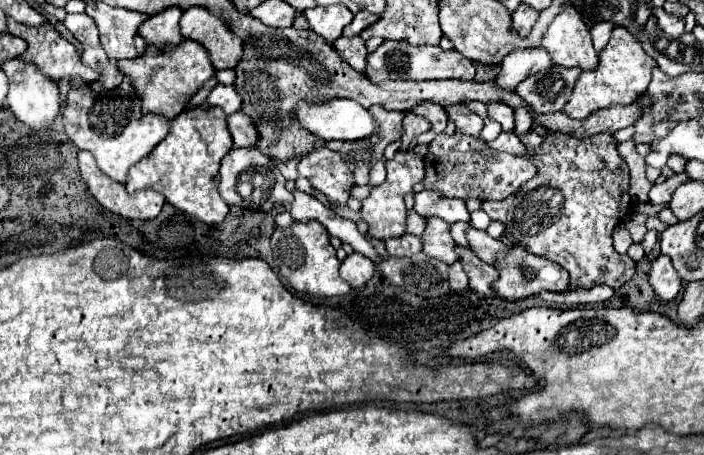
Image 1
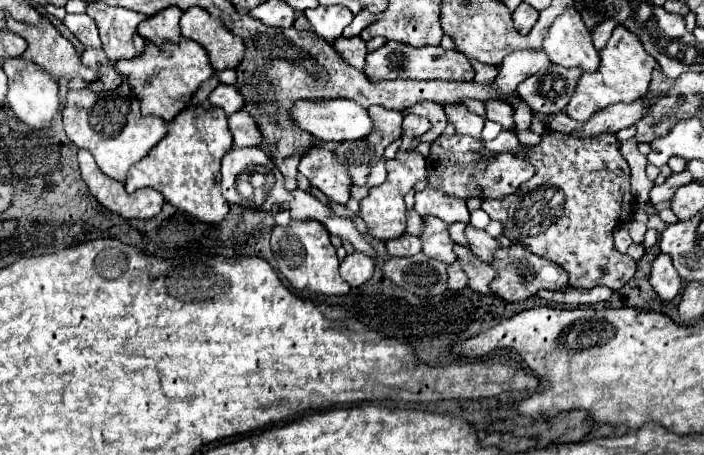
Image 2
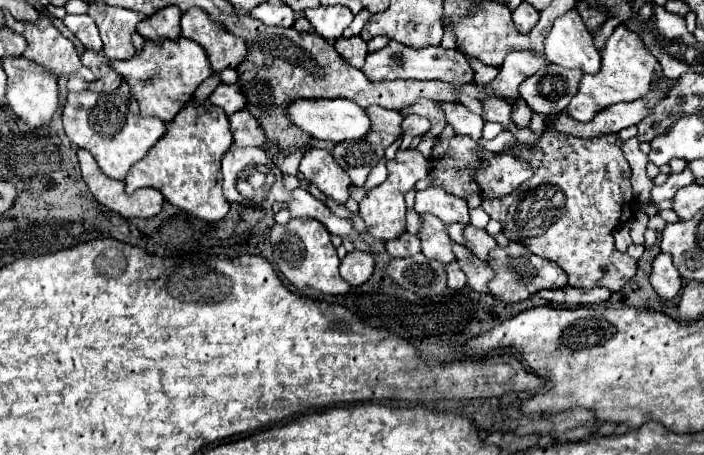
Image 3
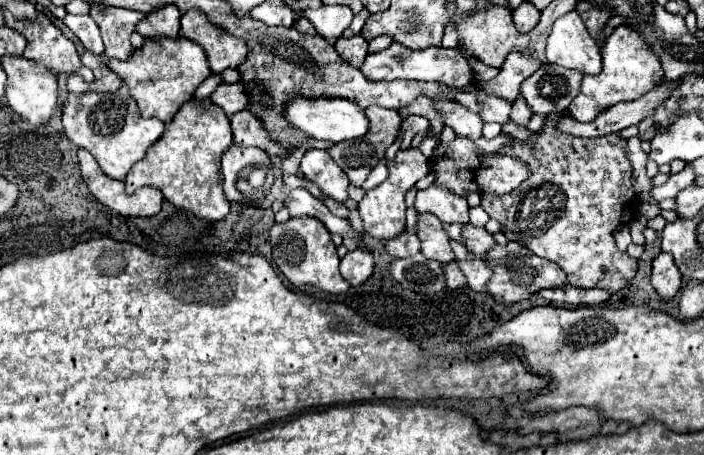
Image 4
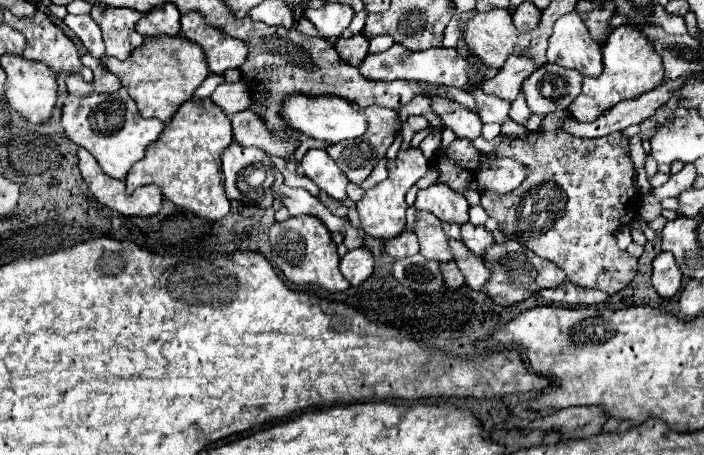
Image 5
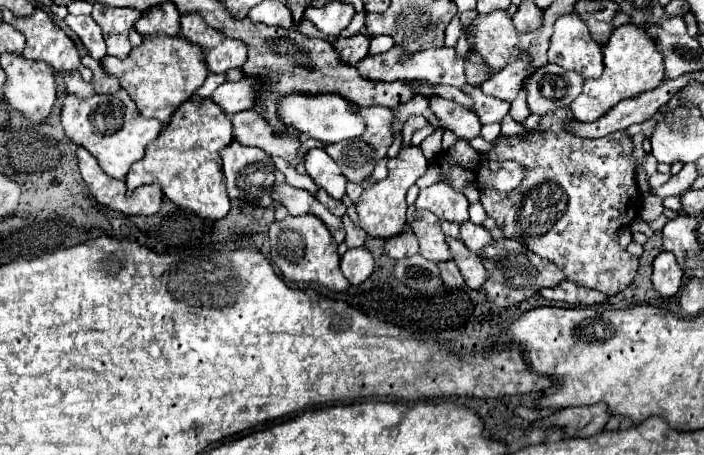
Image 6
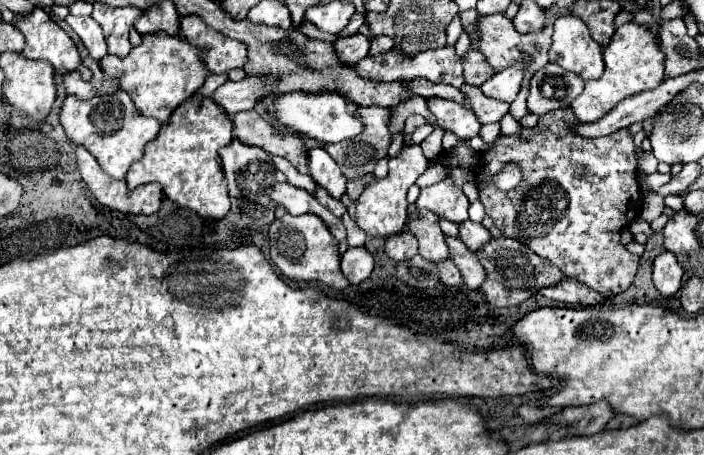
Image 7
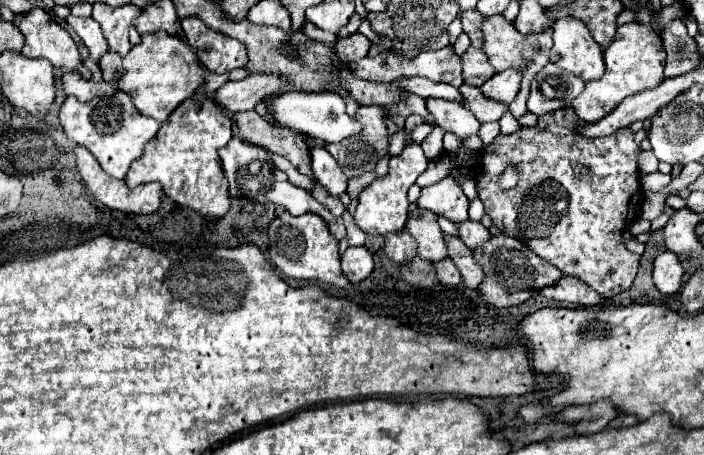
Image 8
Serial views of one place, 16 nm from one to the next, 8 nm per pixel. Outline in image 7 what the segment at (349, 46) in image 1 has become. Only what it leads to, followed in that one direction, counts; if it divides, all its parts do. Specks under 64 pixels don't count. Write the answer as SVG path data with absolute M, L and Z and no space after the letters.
M354 34L348 38L338 38L336 44L336 54L344 64L354 64L360 58L368 56L368 48L370 48L370 40L362 34Z

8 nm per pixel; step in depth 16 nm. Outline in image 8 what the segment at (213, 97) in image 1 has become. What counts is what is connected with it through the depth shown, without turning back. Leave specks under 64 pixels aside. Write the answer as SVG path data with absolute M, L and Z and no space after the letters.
M250 74L240 82L226 82L216 90L216 100L230 112L252 110L260 100L280 90L284 76L280 74Z

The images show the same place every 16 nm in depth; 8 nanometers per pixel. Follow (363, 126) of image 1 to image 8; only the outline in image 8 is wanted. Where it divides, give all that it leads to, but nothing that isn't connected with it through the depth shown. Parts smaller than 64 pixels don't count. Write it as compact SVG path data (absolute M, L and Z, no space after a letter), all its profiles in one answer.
M278 92L270 98L268 112L280 126L288 126L304 132L310 138L318 138L324 142L342 142L344 138L356 136L360 132L360 124L348 116L344 98L336 92Z

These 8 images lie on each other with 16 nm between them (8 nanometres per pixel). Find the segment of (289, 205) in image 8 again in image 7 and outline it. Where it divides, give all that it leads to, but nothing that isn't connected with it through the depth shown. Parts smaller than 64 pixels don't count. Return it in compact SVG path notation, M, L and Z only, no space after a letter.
M288 182L274 184L268 190L268 198L274 204L282 204L286 210L290 210L292 216L300 216L300 214L312 212L312 214L318 214L328 226L338 224L338 218L334 218L332 212L328 212L328 208L324 208L310 192L306 192L302 188L296 188L296 186L288 184Z

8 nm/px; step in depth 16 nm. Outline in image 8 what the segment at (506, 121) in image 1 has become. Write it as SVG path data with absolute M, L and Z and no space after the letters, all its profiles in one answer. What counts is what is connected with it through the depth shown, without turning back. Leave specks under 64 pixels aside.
M462 84L458 88L460 96L462 96L462 104L468 106L472 110L472 114L478 118L478 122L496 122L502 118L502 114L508 110L506 104L500 104L500 102L494 102L490 98L486 98L480 88L474 88L474 86L468 86L468 84Z

